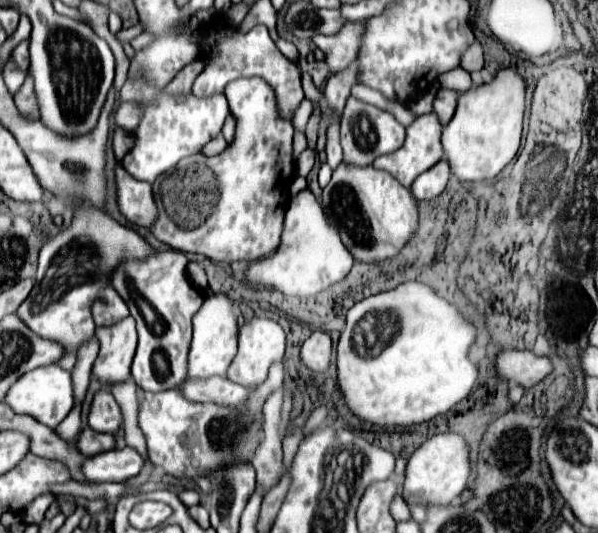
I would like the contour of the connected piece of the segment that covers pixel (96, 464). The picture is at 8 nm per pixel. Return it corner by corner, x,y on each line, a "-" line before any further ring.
124,447
118,451
100,453
98,457
90,457
82,467
86,479
94,483
122,483
140,475
144,467
144,457
138,455
136,449

